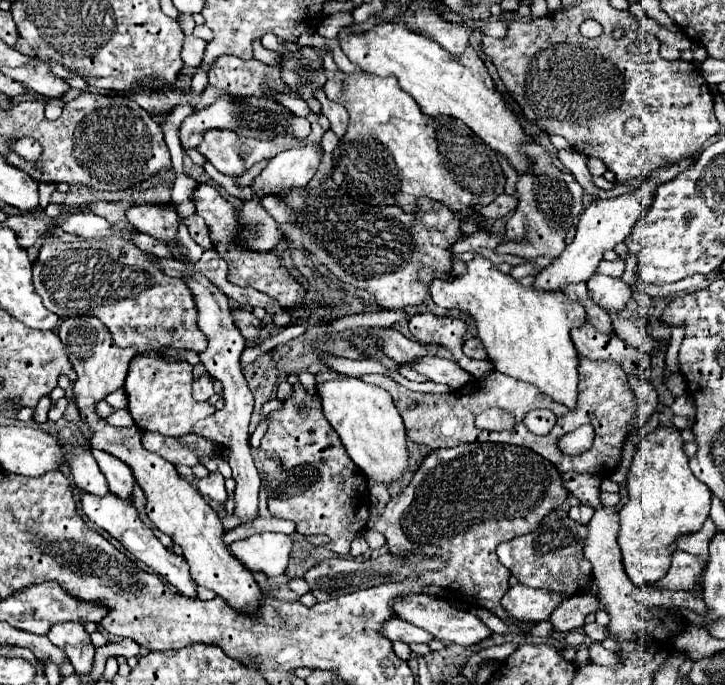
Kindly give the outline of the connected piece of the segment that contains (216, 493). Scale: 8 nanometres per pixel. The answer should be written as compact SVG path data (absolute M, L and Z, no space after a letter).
M211 472L209 476L205 476L205 478L199 480L197 490L203 496L215 500L215 502L225 502L227 500L227 490L225 490L225 482L223 480L225 478L219 472Z

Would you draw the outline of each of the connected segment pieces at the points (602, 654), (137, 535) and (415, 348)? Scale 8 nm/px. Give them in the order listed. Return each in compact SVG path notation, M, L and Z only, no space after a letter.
M593 642L593 644L589 646L589 656L591 656L591 662L593 662L593 664L609 664L609 666L617 664L617 660L615 660L617 654L605 650L599 642Z
M81 492L81 504L83 504L83 514L85 514L91 522L95 522L95 524L101 526L103 530L107 530L107 532L109 532L117 542L121 542L121 546L127 548L137 560L141 560L143 564L147 564L147 566L149 566L155 574L159 574L165 582L169 582L171 586L175 586L179 594L191 596L191 598L197 596L197 584L195 584L195 580L193 580L191 574L189 574L187 562L185 562L181 556L169 552L169 550L153 536L153 532L141 522L141 518L139 518L139 514L137 514L137 510L135 510L133 504L127 504L127 502L119 500L119 498L113 496L113 494L107 494L107 496L103 496L103 498L97 498L97 496L87 494L87 492Z
M371 328L369 332L383 340L383 352L387 356L391 356L397 364L409 366L409 364L417 362L419 358L427 356L427 350L425 350L423 344L405 338L403 334L399 334L393 328Z

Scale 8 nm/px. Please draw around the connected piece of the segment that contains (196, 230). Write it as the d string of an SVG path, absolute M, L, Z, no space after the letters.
M191 214L191 216L187 216L187 218L181 218L181 216L179 216L179 224L185 224L185 226L189 228L191 238L193 238L203 250L211 250L211 248L215 246L215 244L211 242L211 232L209 232L209 228L207 228L207 224L203 222L201 216L197 216L197 214Z

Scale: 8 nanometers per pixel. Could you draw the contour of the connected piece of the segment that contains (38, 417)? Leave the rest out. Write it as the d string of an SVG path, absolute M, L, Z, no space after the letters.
M49 395L44 396L39 400L36 408L35 413L33 416L33 420L39 424L45 423L48 421L48 411L51 407L51 398Z

